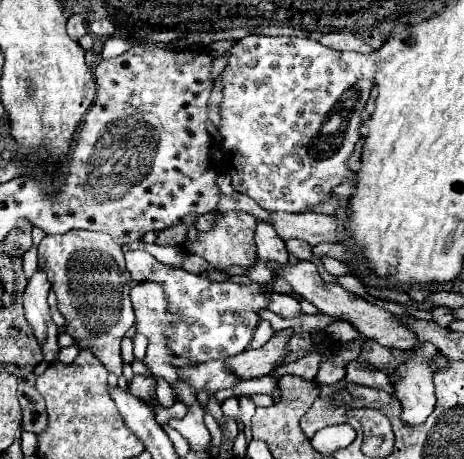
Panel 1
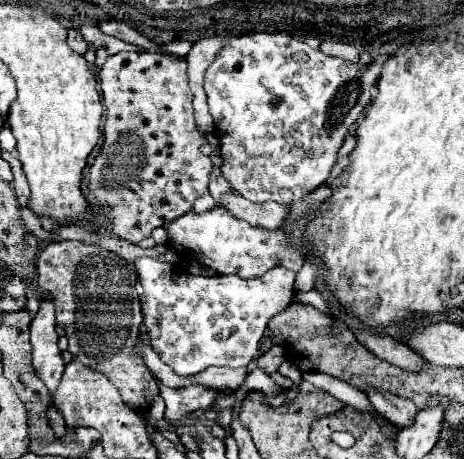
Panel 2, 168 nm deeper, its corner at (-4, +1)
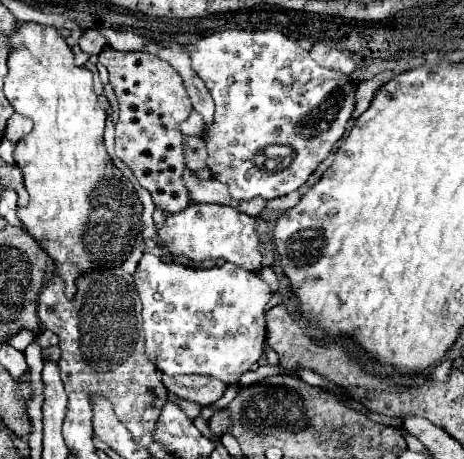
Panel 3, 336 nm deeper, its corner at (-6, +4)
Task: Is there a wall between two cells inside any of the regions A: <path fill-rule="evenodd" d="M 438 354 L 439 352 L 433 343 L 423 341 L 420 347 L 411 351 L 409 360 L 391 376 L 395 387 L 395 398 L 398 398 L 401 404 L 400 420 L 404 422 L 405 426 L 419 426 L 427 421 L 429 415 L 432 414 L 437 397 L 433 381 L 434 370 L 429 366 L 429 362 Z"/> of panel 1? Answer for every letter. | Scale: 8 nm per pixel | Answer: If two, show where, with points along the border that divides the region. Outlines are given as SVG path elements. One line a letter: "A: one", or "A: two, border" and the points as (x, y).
A: one

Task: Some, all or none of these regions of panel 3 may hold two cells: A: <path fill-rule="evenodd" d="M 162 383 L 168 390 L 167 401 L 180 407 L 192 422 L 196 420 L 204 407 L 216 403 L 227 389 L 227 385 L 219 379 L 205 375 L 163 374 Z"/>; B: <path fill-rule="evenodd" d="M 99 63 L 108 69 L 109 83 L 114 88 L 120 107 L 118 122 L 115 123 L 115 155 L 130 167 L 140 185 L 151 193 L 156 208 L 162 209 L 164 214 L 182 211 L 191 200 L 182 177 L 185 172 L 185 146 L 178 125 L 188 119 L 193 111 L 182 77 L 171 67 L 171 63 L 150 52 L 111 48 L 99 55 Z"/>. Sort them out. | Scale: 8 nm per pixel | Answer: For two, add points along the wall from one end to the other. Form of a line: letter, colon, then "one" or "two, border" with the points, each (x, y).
A: two, border (168, 391), (170, 390), (181, 398), (192, 400), (202, 408)
B: one

